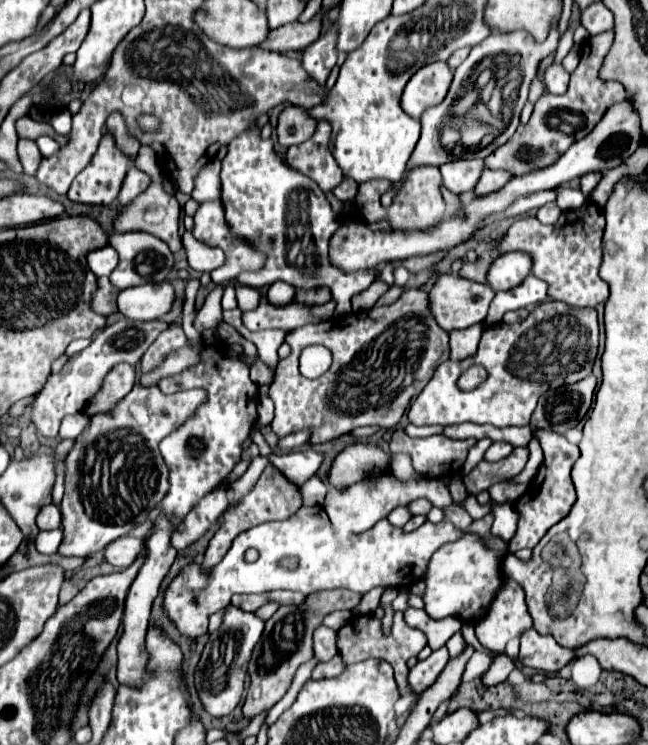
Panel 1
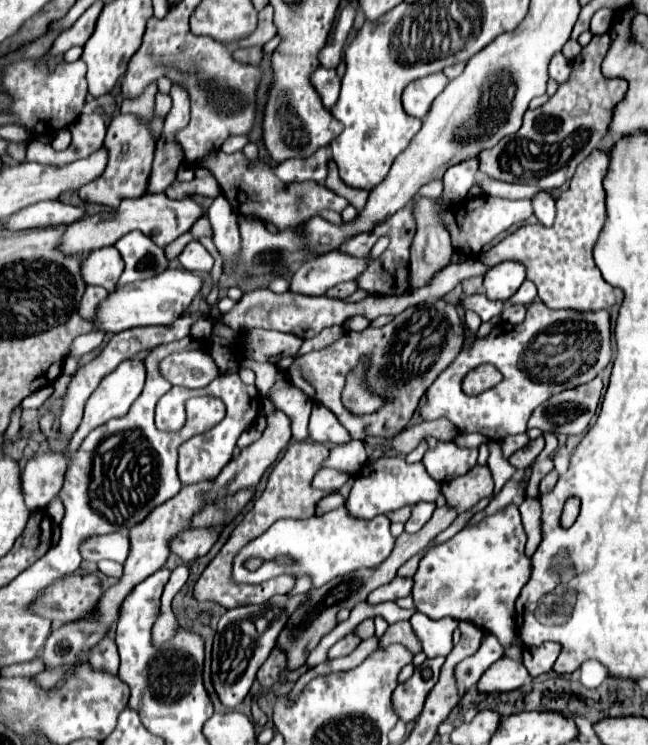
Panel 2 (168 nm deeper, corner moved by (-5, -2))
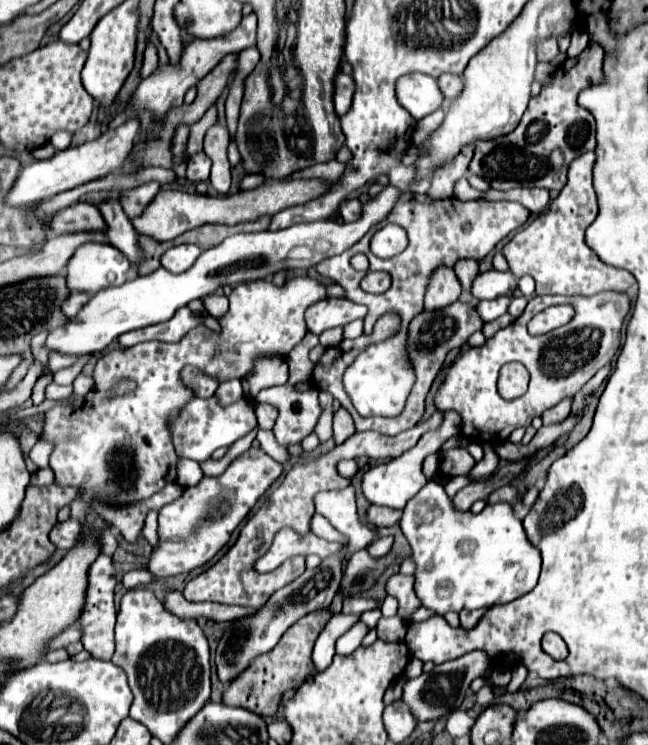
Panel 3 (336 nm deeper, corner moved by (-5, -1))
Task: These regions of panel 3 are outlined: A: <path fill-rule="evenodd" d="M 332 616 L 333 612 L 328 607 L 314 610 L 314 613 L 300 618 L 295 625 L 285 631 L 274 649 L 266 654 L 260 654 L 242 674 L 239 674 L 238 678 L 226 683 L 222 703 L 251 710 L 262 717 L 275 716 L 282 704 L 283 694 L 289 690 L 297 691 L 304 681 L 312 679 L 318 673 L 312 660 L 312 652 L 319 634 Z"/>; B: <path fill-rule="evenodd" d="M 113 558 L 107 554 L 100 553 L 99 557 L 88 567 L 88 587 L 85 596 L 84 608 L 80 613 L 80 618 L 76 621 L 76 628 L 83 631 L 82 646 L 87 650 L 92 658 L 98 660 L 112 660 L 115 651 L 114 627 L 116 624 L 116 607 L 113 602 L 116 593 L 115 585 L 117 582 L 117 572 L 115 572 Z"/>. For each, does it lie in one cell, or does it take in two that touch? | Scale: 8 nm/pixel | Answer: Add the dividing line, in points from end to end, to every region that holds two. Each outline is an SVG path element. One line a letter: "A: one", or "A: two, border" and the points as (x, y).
A: one
B: one

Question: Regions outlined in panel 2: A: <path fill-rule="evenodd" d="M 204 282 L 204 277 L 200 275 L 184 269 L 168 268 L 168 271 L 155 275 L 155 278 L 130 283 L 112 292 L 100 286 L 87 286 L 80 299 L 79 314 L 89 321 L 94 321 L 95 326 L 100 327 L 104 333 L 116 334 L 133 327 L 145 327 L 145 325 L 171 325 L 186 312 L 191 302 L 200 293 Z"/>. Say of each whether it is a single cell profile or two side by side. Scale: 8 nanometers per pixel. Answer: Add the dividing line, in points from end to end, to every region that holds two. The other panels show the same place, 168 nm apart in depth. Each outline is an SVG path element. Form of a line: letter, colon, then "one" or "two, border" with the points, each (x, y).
A: two, border (109, 292), (96, 308), (95, 322)

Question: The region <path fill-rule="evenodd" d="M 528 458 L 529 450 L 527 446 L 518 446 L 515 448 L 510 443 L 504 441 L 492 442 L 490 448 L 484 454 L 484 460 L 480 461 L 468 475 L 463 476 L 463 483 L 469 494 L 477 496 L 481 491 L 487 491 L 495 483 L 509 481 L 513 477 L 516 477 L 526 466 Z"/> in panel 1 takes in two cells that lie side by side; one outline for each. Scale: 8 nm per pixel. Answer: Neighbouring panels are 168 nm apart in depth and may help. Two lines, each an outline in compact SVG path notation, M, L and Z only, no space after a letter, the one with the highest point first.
M495 441L490 444L490 448L486 450L484 454L484 460L488 462L495 462L510 454L512 450L514 450L514 446L510 445L510 443L504 441Z
M518 446L504 459L495 462L480 461L468 475L463 476L463 483L469 494L477 496L495 483L509 481L516 477L526 466L528 458L528 447Z

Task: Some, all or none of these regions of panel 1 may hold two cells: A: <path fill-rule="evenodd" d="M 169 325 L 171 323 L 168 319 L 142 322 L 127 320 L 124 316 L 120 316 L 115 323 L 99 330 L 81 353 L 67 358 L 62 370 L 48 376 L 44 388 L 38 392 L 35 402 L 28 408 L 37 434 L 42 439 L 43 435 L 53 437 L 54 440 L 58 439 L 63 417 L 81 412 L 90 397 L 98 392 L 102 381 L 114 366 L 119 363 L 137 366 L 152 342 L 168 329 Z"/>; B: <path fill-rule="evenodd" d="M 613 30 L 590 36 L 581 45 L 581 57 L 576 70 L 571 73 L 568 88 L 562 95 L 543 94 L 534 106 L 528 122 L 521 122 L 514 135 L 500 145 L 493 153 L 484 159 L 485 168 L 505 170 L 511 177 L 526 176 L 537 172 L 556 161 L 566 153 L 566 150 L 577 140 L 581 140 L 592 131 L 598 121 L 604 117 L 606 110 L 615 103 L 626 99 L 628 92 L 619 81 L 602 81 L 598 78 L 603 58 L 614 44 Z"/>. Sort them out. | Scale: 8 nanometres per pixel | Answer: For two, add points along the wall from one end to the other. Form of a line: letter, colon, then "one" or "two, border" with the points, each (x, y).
A: one
B: one

